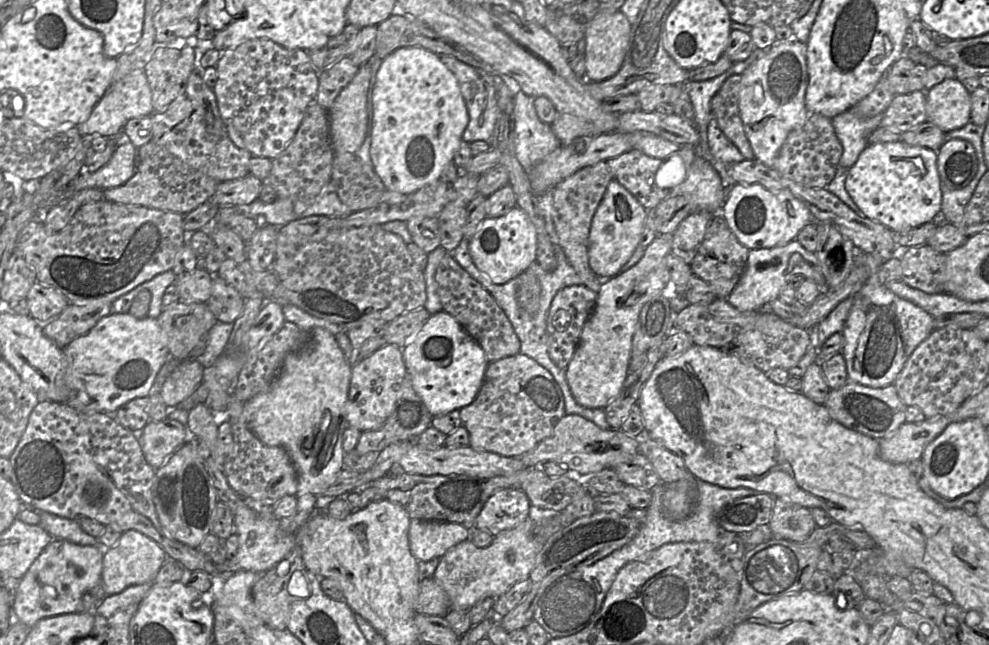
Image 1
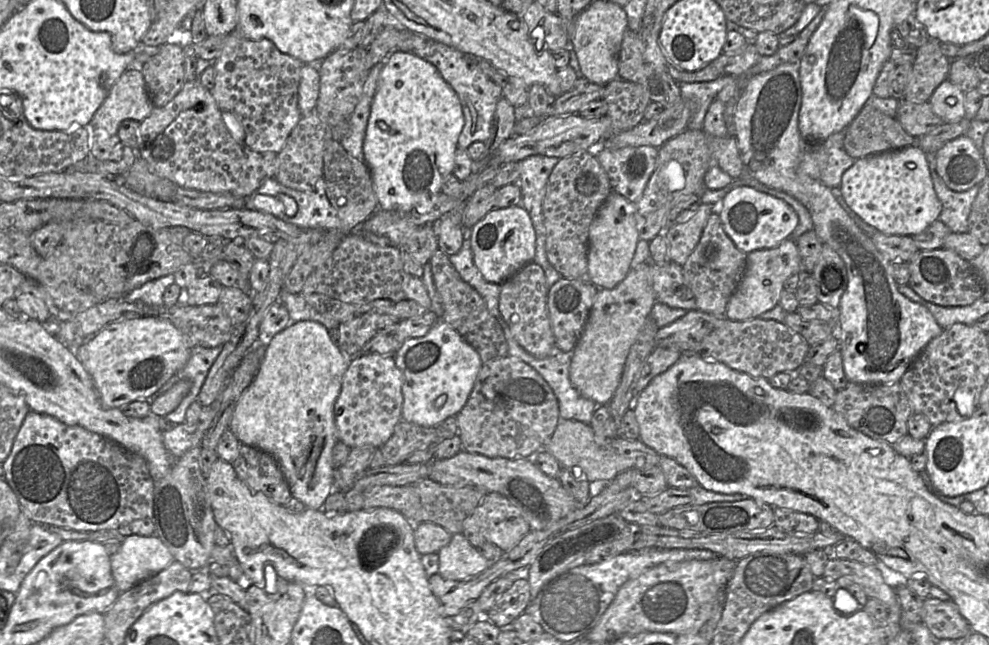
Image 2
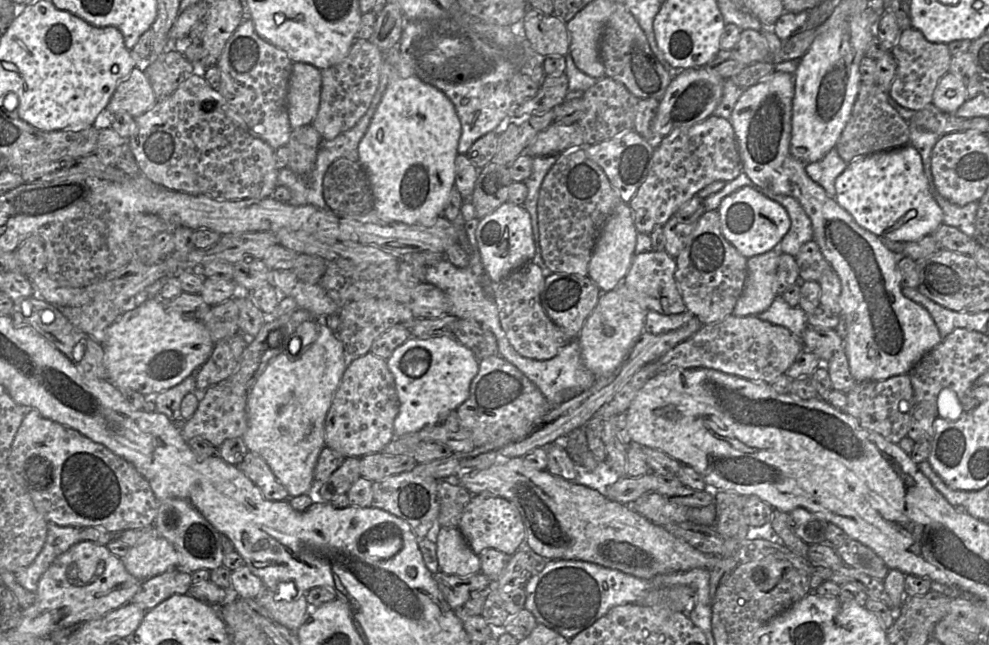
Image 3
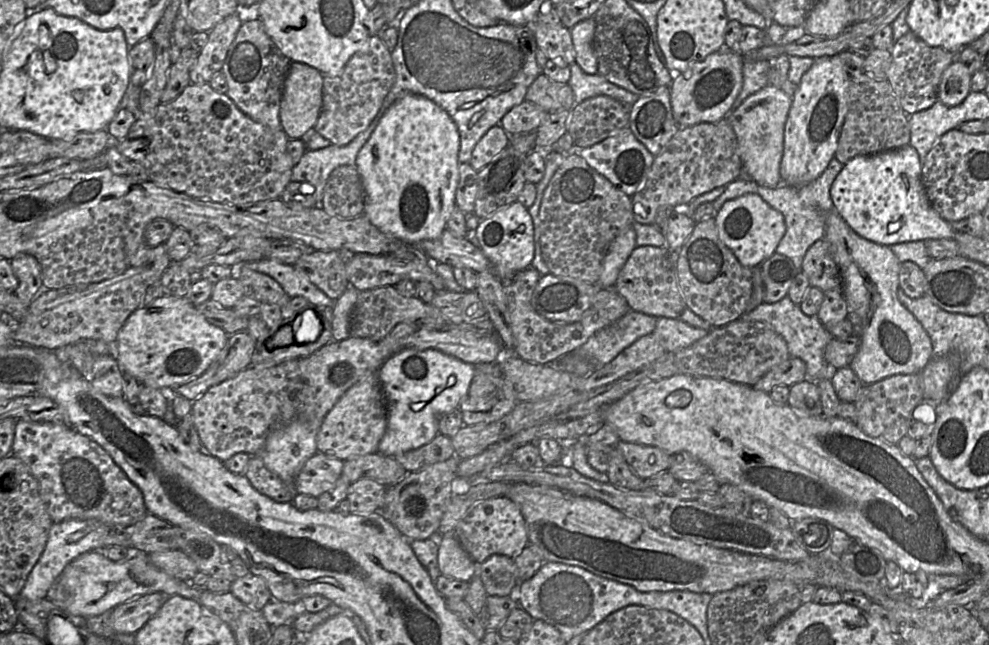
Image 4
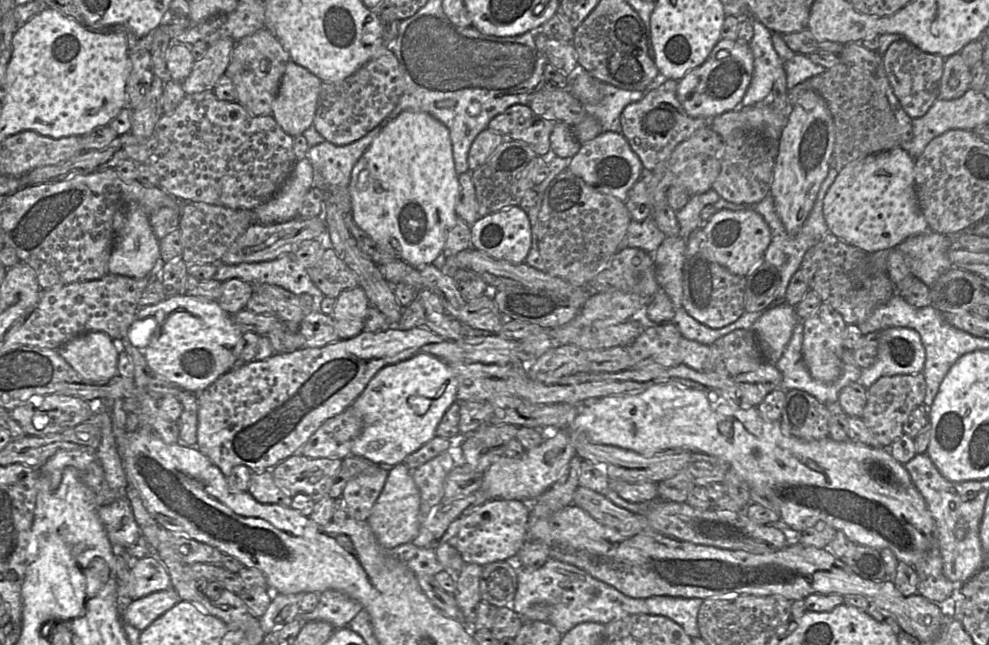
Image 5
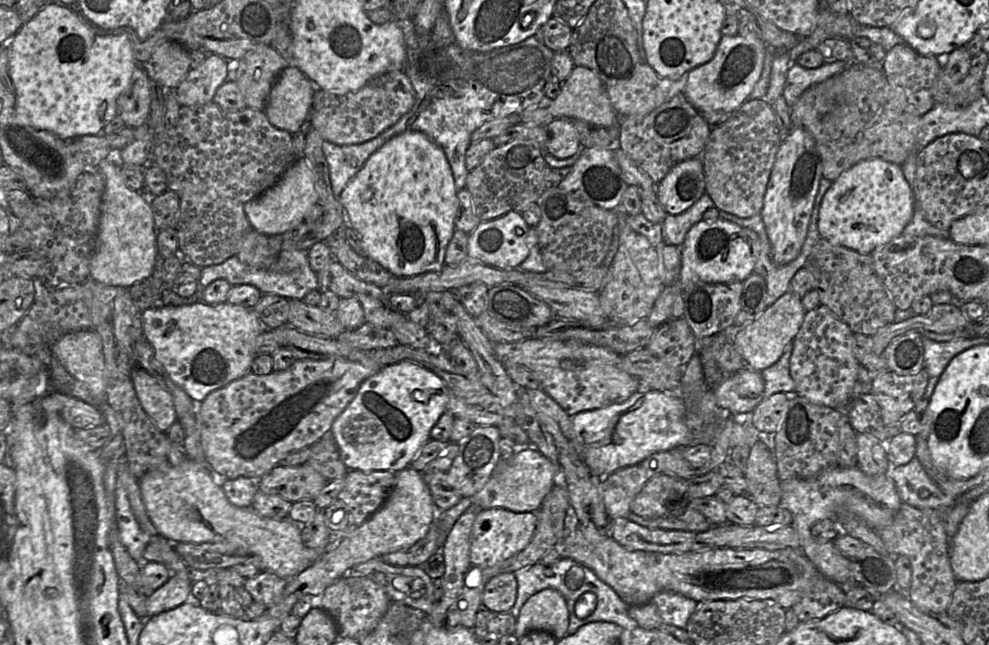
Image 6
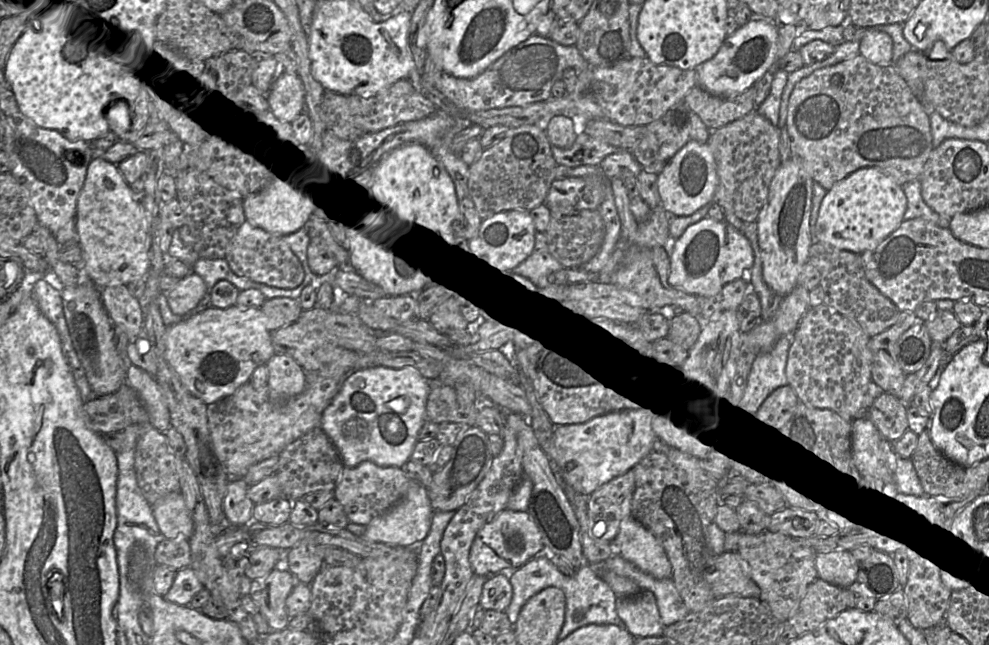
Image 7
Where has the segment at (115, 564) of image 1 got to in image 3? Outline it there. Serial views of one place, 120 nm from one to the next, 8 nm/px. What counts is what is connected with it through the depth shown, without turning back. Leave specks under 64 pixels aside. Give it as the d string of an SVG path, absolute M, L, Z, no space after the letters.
M154 536L130 547L122 562L129 574L144 581L177 568L179 555L166 539Z

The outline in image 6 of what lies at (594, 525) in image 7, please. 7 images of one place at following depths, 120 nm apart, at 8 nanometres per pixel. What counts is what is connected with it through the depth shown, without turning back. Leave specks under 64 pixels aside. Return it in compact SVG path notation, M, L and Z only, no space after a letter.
M653 454L643 461L619 469L602 478L601 489L609 520L628 518L631 503L643 485L655 475L651 461L656 461Z

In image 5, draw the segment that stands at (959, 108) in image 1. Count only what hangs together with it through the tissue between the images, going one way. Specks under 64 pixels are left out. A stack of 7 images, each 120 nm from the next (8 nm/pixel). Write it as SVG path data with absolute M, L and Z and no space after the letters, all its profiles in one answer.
M960 53L945 59L940 79L938 99L954 100L962 97L970 88L971 72Z

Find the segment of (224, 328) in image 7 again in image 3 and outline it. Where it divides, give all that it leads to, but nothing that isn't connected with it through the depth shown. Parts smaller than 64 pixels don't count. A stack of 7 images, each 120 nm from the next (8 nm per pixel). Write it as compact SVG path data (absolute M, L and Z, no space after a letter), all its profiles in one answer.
M159 296L150 297L140 307L124 313L107 329L106 340L101 344L104 348L104 362L109 381L121 392L133 390L147 395L168 390L197 372L213 351L215 342L202 321L167 309L164 304L165 301Z

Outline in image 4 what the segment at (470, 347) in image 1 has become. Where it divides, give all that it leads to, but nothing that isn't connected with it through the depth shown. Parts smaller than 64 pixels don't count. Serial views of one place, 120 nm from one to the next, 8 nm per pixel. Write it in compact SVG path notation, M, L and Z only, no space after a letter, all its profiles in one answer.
M408 348L389 357L378 369L387 407L387 426L377 453L396 456L434 439L441 416L460 406L475 374L475 365L436 349Z

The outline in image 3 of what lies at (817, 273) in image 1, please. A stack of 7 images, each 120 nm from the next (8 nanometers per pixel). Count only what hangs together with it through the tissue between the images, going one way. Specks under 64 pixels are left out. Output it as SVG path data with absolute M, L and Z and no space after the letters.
M775 248L747 259L745 287L732 315L757 315L770 307L777 296L775 275L781 253Z

